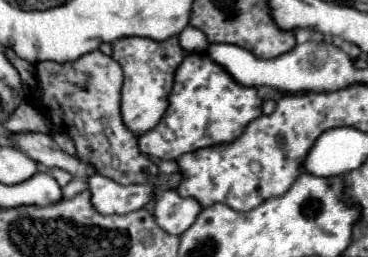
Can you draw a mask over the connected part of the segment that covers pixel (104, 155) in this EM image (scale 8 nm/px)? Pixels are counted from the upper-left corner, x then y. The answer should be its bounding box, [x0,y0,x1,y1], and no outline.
[35,49,159,185]

